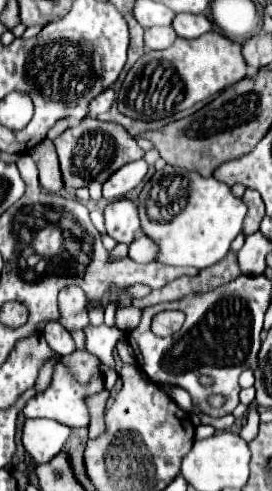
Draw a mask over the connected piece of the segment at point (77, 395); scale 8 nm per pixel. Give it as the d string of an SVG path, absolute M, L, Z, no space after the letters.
M58 358L58 364L54 368L54 376L52 376L52 384L48 386L48 390L36 394L26 406L24 406L24 416L26 418L52 418L56 422L62 422L70 428L82 428L82 426L88 426L90 422L90 410L88 410L88 404L86 404L86 398L88 396L94 396L98 392L104 390L104 376L102 374L94 374L92 382L90 384L78 384L68 372L66 368L62 366L60 358Z

